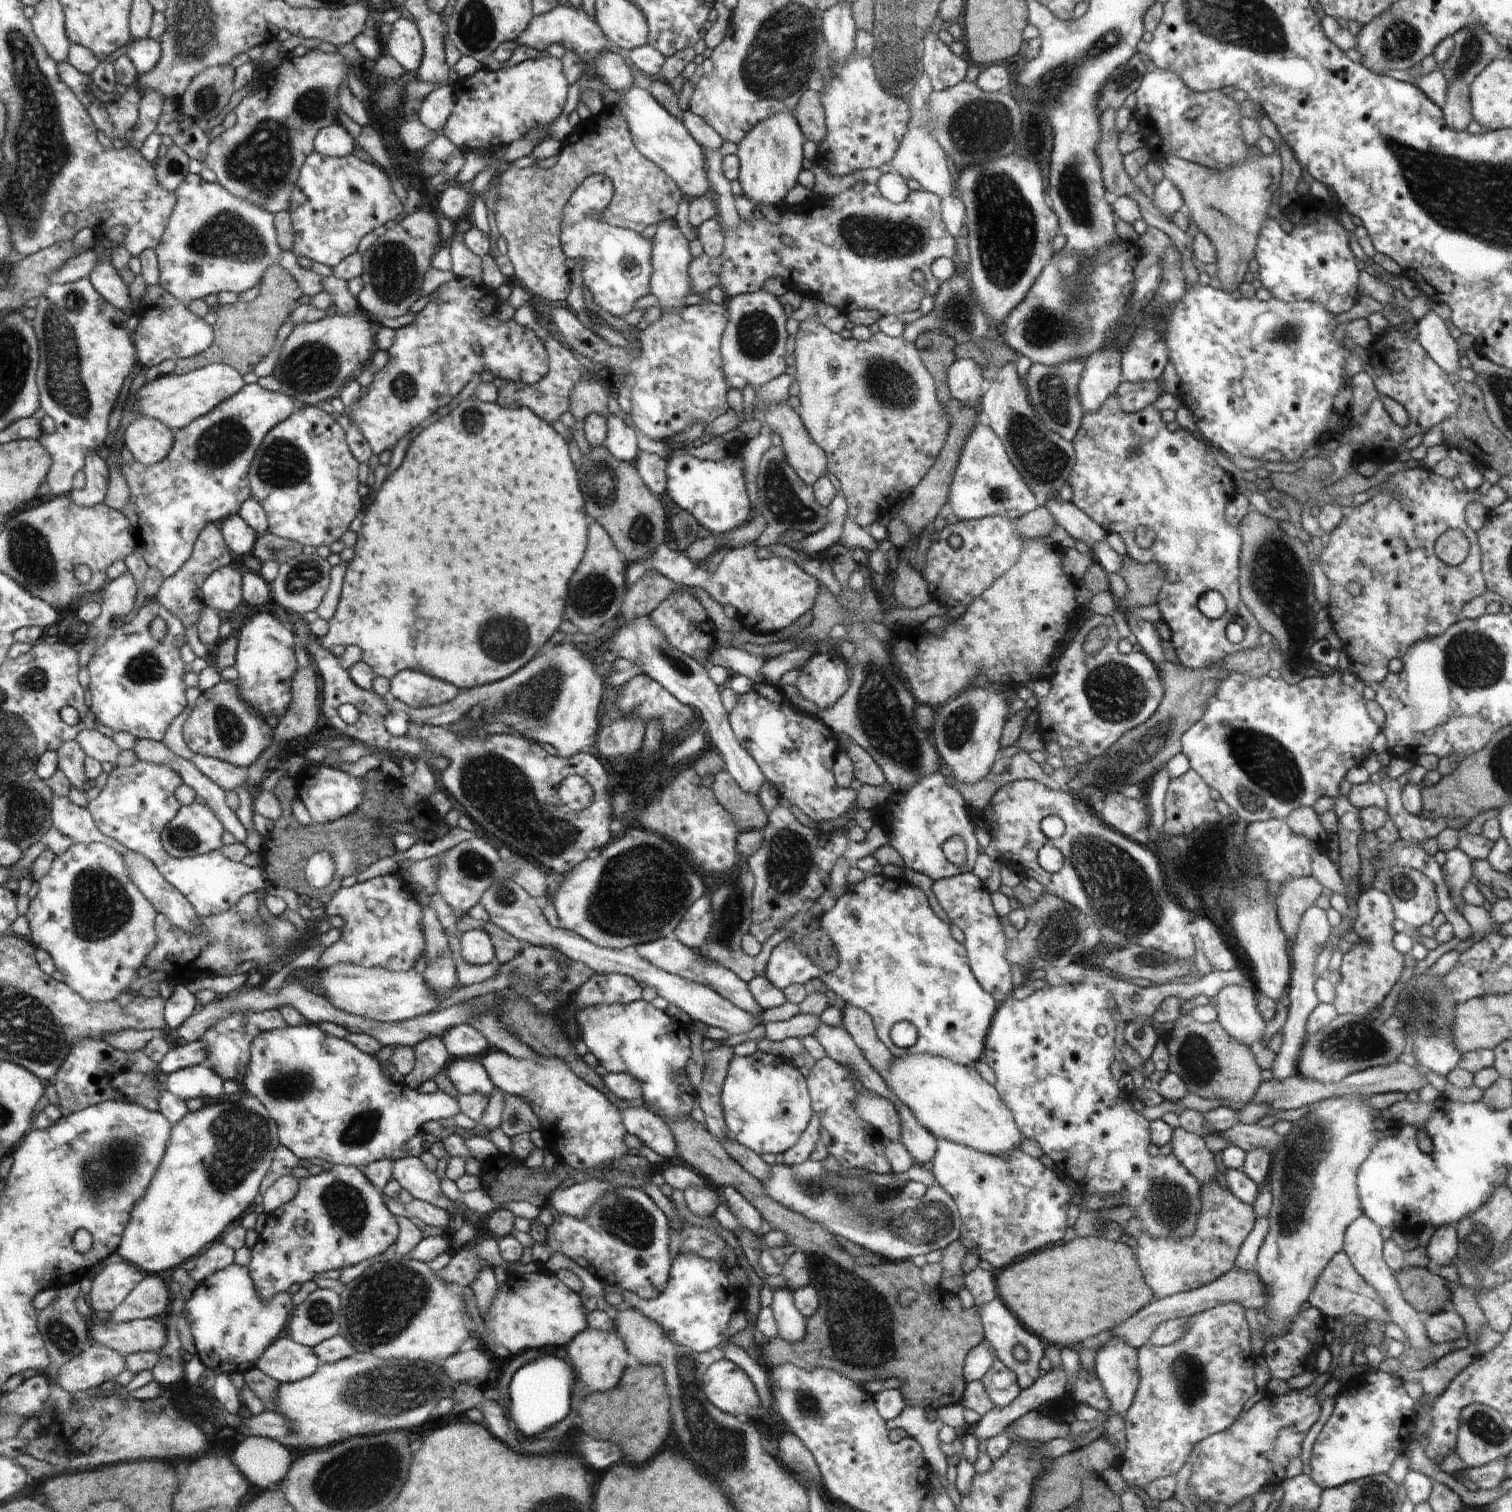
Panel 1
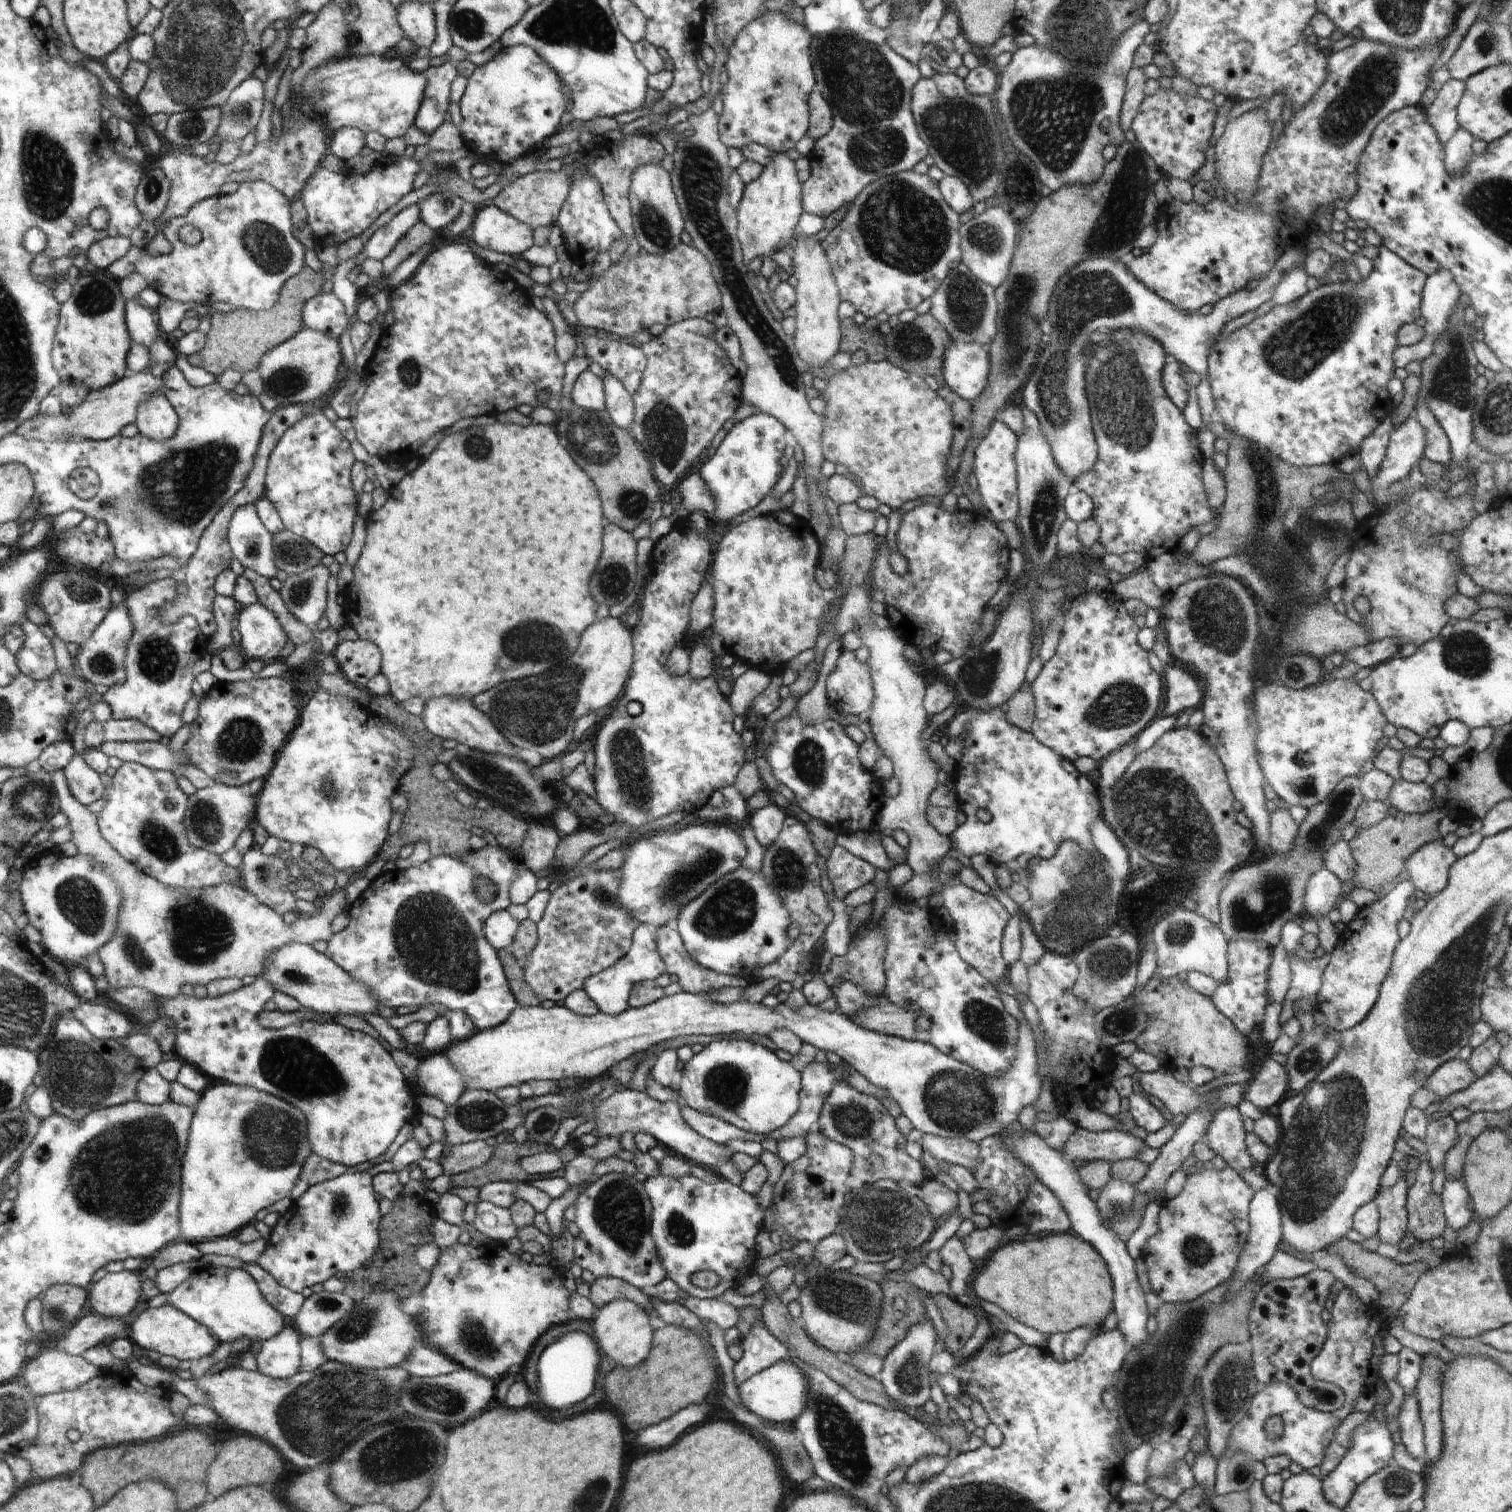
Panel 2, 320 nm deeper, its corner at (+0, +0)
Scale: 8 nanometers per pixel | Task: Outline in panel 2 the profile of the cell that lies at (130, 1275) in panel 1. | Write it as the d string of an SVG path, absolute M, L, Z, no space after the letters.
M137 1271L108 1273L92 1285L89 1302L94 1312L105 1317L123 1319L138 1308L142 1282L143 1275Z

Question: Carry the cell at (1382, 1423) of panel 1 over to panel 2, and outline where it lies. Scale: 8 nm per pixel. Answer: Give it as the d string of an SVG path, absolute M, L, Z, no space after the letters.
M1369 1414L1367 1421L1357 1427L1352 1438L1352 1444L1344 1458L1321 1481L1323 1495L1328 1502L1340 1510L1347 1510L1347 1504L1354 1494L1354 1489L1363 1480L1390 1464L1392 1449L1395 1445L1390 1439L1390 1432L1386 1429L1386 1424L1378 1421L1373 1414Z

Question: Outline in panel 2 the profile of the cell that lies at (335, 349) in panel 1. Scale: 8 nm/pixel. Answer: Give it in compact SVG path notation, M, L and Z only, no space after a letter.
M304 326L294 337L264 355L258 371L263 380L263 391L280 406L290 406L319 400L330 392L336 384L340 362L342 354L338 340Z

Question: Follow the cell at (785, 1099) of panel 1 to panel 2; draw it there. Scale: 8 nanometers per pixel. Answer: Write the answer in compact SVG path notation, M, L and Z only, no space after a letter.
M720 1040L709 1043L704 1047L701 1052L695 1054L681 1070L682 1077L680 1080L680 1088L678 1094L682 1098L682 1103L688 1105L690 1108L701 1112L702 1114L712 1115L718 1117L720 1120L734 1125L742 1130L747 1130L758 1135L770 1135L771 1132L777 1131L778 1128L782 1128L791 1120L792 1117L798 1112L798 1092L800 1090L800 1074L788 1064L788 1059L780 1060L774 1052L766 1050L764 1046L759 1043L754 1043L748 1040Z

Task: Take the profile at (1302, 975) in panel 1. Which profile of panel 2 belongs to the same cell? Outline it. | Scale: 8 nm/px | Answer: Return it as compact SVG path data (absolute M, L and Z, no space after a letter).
M1318 869L1309 879L1305 888L1305 910L1303 915L1314 917L1326 915L1335 908L1342 898L1343 882L1328 869Z

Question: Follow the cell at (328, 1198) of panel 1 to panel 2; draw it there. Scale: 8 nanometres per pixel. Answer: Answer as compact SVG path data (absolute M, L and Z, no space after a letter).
M354 1168L332 1180L316 1183L308 1188L289 1206L284 1215L280 1215L278 1222L271 1228L266 1248L257 1263L273 1276L281 1287L289 1288L298 1294L304 1288L330 1280L338 1272L347 1275L359 1273L362 1266L375 1256L380 1244L380 1212L372 1190L372 1177L368 1171L356 1171Z

